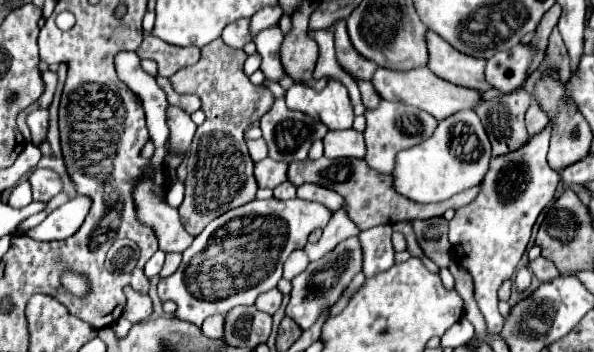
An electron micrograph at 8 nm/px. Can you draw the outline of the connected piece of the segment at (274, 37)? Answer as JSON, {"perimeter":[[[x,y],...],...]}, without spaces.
{"perimeter":[[[268,27],[256,35],[254,43],[256,43],[256,51],[262,55],[262,67],[260,69],[264,71],[264,75],[274,83],[284,79],[286,71],[280,63],[282,31],[278,27]]]}

